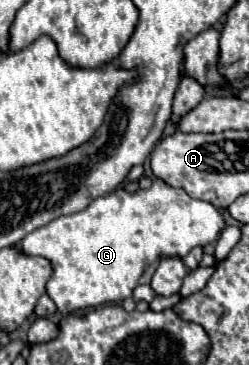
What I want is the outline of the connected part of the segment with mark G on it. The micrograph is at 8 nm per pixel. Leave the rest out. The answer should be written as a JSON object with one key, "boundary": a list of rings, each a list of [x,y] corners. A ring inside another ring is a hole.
{"boundary":[[[153,180],[149,190],[137,190],[135,194],[129,194],[123,188],[117,188],[111,194],[95,198],[81,212],[51,220],[47,226],[27,234],[19,242],[19,250],[27,256],[43,256],[51,262],[53,274],[47,282],[47,294],[55,302],[59,314],[67,316],[79,308],[123,302],[133,294],[135,286],[151,282],[161,258],[185,258],[191,248],[215,242],[223,228],[223,216],[213,204],[191,198],[183,188],[173,188],[163,180]]]}

